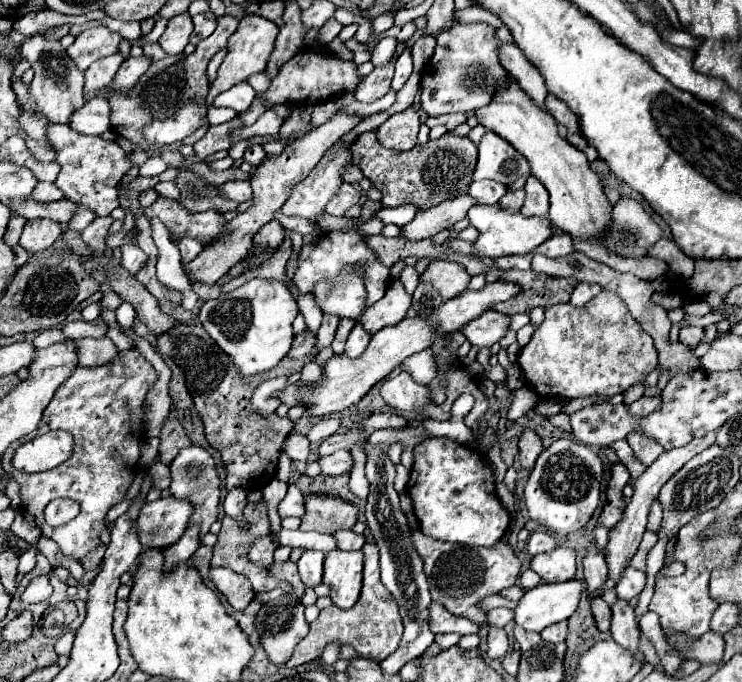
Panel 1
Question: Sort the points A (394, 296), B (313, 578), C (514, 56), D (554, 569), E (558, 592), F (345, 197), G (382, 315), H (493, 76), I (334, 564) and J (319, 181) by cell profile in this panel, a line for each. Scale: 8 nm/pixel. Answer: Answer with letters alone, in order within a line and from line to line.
A G
B
C
D
E
F
H
I
J

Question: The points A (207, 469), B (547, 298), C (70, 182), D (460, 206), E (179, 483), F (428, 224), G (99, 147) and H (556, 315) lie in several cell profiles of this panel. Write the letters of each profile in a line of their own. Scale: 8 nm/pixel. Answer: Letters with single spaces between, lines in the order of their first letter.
A E
B
C G
D F
H

